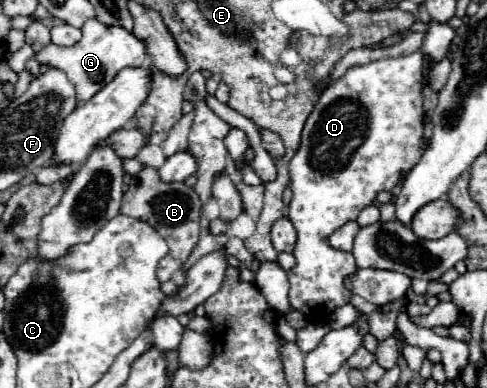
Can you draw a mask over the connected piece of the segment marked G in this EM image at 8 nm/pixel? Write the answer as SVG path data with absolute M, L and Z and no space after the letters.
M90 18L82 26L82 40L72 47L60 47L50 42L35 54L38 62L46 62L62 72L76 88L78 102L90 100L100 88L104 88L122 68L140 66L146 60L146 42L136 38L122 26L104 26L98 18Z

